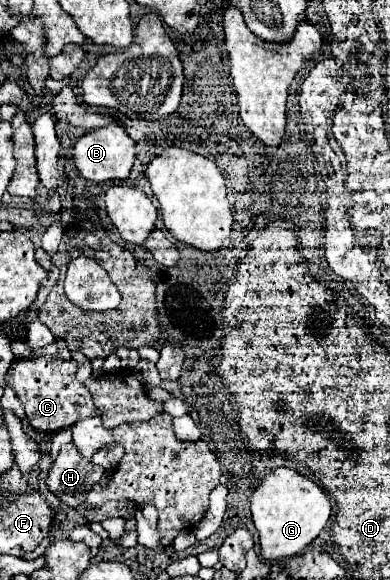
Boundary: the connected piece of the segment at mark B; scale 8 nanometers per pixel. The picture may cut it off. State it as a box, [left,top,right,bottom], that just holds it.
[73,121,135,183]

